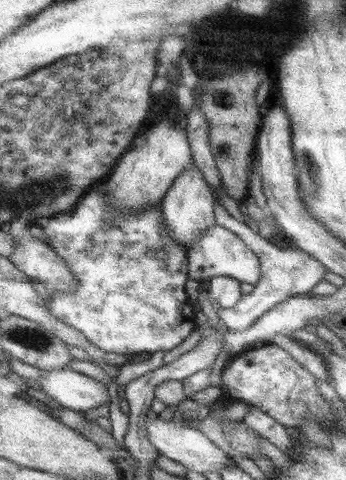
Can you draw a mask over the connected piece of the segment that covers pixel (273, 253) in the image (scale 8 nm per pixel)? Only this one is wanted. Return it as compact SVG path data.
M214 203L213 216L215 224L235 234L257 256L260 263L260 278L253 285L248 294L242 294L240 300L230 308L216 308L215 312L220 320L230 330L244 330L248 328L261 314L264 314L271 306L286 300L289 296L307 294L311 288L328 272L319 262L316 262L309 254L295 247L280 250L268 241L262 239L250 226L240 224L222 207L220 203Z

